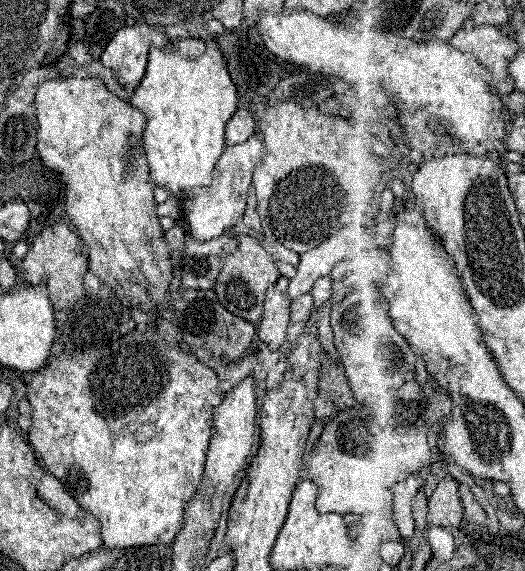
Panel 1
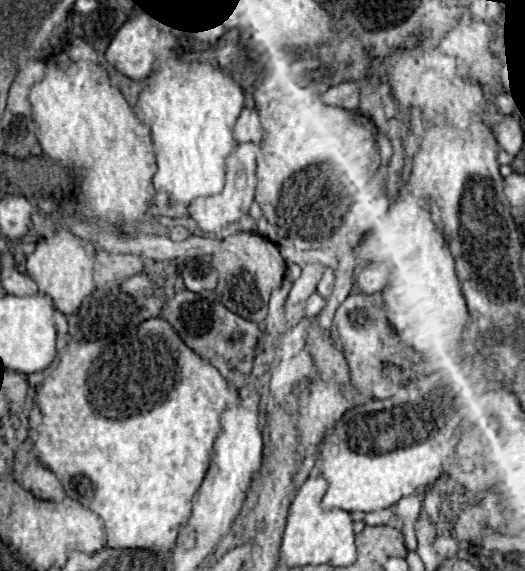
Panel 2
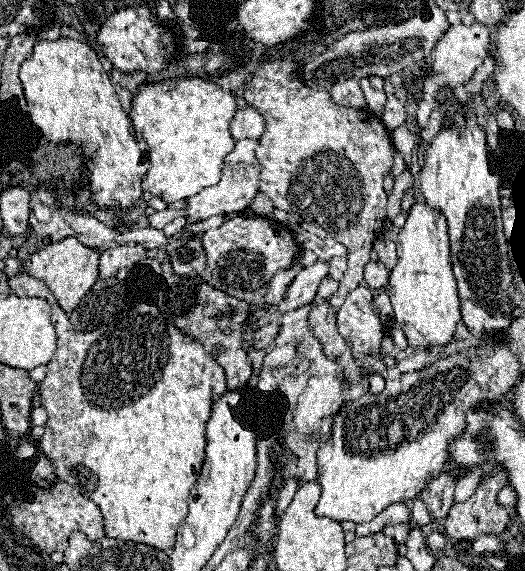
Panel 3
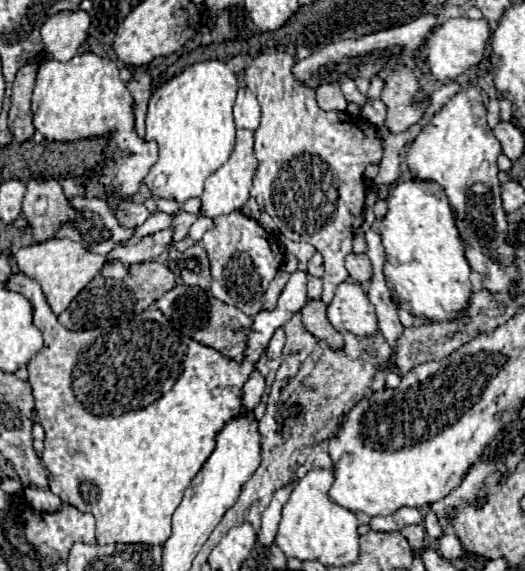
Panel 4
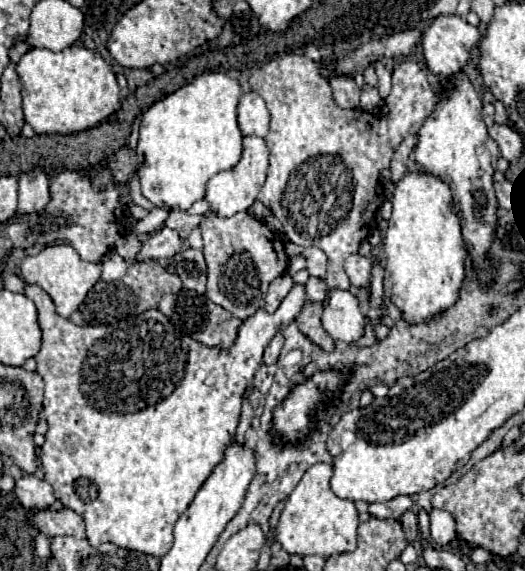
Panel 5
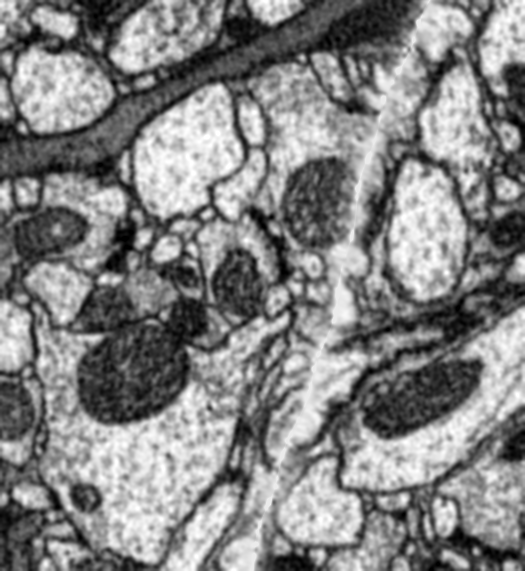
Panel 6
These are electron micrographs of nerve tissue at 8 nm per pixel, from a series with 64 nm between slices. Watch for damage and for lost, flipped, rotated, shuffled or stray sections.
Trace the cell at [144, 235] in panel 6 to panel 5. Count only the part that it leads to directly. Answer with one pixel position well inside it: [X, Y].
[156, 221]

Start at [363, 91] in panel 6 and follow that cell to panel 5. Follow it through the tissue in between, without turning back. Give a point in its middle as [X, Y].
[369, 97]

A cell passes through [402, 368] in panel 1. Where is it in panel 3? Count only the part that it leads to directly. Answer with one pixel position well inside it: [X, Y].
[360, 321]

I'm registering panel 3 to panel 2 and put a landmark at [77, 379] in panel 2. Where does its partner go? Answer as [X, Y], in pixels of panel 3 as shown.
[75, 372]

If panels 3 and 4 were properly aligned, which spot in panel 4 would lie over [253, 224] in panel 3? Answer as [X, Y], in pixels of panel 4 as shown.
[244, 229]

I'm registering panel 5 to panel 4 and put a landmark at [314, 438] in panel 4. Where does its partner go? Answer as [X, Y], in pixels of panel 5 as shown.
[309, 440]

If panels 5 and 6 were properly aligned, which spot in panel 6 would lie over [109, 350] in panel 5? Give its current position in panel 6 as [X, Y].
[107, 357]

